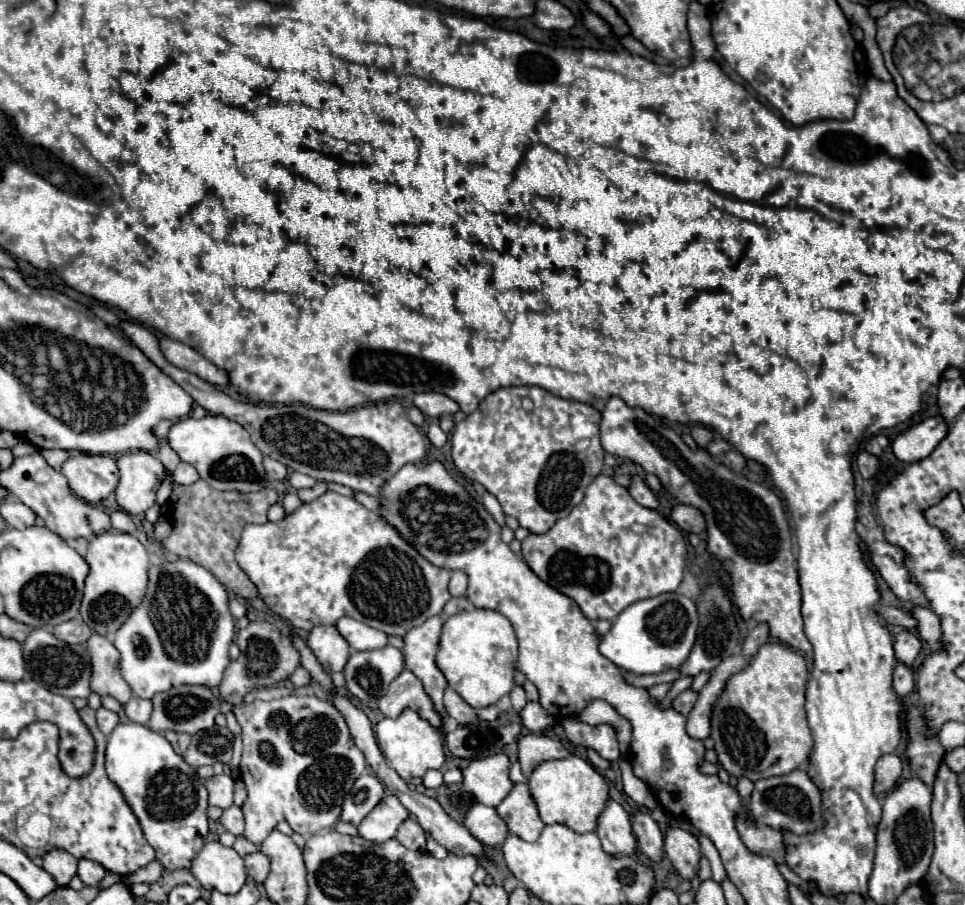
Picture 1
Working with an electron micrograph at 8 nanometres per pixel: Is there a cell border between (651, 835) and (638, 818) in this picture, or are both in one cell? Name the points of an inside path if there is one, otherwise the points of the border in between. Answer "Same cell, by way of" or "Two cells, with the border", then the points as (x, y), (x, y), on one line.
Same cell, by way of (649, 822)

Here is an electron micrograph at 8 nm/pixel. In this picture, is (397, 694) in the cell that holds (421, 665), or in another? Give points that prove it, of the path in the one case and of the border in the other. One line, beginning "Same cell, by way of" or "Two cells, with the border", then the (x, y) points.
Two cells, with the border (405, 668), (412, 671), (422, 681), (426, 693), (432, 698), (436, 709), (439, 710), (440, 715), (447, 723)

